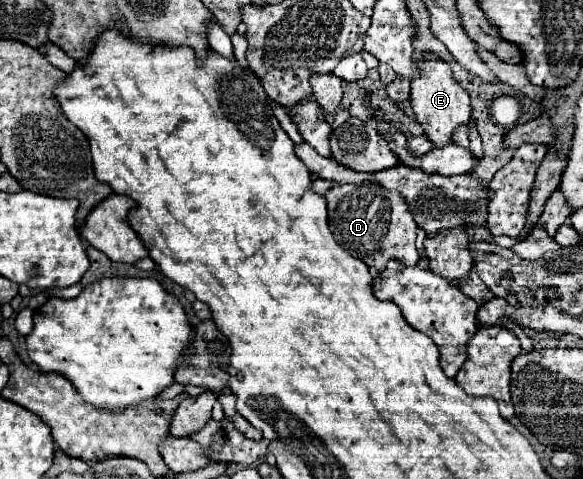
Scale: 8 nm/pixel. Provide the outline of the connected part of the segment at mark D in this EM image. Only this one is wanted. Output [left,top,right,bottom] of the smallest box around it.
[312,179,418,271]

